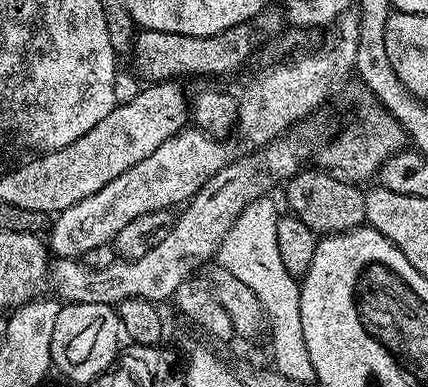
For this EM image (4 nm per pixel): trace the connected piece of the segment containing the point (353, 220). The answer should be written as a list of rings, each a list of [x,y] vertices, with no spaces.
[[[301,169],[287,180],[284,195],[288,198],[287,210],[297,215],[305,225],[314,229],[317,237],[337,235],[343,231],[352,231],[356,227],[365,226],[366,201],[364,191],[355,183],[347,183],[334,177],[329,171]]]

